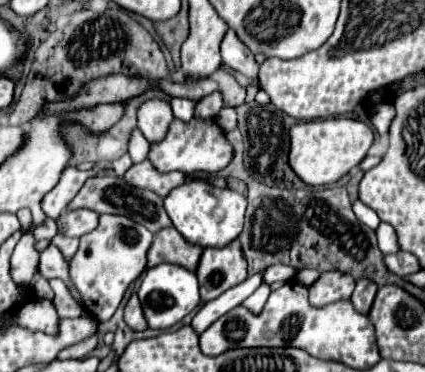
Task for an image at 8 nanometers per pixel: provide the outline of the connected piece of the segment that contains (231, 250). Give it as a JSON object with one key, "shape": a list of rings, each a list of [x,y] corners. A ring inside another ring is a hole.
{"shape":[[[236,239],[222,249],[204,249],[200,265],[196,269],[196,277],[200,281],[200,295],[204,301],[212,301],[230,287],[244,281],[248,273],[246,259],[240,251],[240,241]]]}

